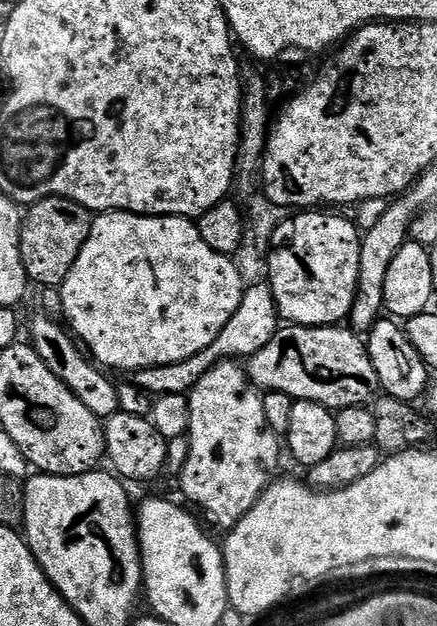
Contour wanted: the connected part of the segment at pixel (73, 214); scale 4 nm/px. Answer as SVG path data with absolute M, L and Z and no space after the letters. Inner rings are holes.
M49 196L29 205L22 218L20 234L20 254L27 277L46 288L57 289L61 286L72 266L76 266L76 258L80 258L80 250L84 250L84 242L88 242L93 225L94 216L90 209L68 198Z

